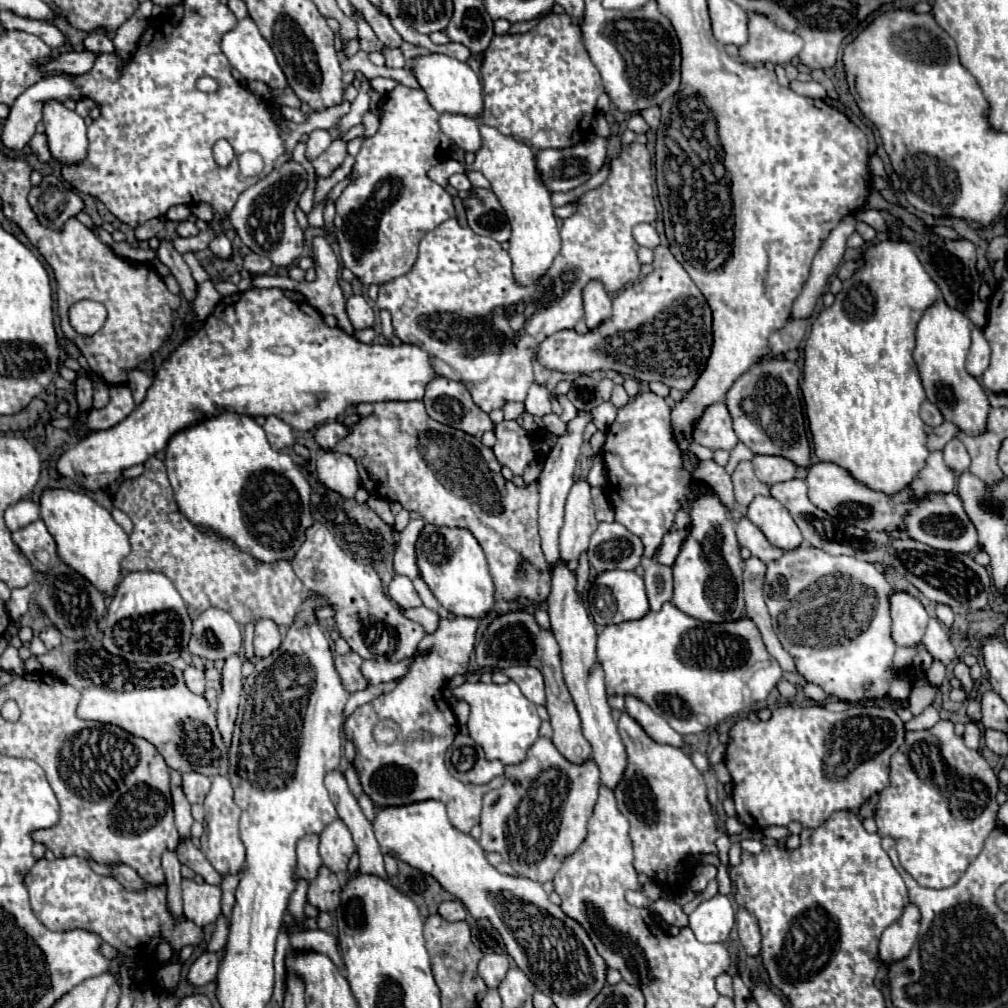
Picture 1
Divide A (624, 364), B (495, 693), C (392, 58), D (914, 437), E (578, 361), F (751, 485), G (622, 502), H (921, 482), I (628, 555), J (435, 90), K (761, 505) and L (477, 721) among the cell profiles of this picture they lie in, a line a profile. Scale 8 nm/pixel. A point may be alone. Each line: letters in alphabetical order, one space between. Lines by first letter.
A E
B L
C
D
F
G
H
I
J
K

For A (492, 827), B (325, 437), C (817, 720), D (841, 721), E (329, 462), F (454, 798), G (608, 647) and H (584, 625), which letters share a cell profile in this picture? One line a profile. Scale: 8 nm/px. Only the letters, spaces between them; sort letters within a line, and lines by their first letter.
A
B
C D
E
F
G
H

